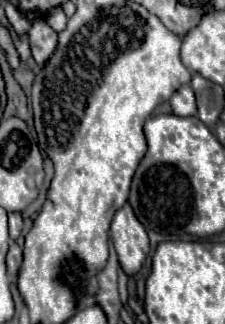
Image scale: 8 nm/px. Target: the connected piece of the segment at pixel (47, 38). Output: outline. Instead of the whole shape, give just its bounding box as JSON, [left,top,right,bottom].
[28,20,58,68]

